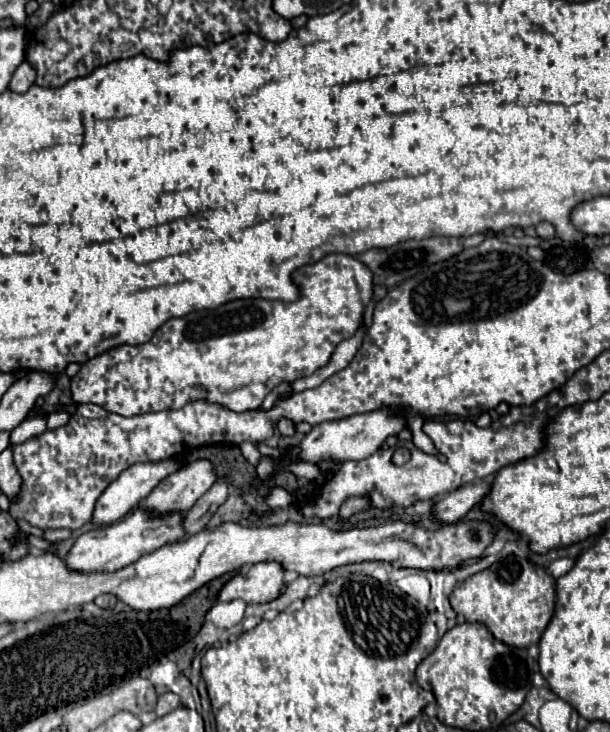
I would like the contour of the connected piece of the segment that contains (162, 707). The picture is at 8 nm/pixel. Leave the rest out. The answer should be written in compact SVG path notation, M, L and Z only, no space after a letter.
M166 692L158 698L158 704L156 704L156 716L164 716L168 712L172 712L175 708L180 706L180 696L176 696L174 692Z

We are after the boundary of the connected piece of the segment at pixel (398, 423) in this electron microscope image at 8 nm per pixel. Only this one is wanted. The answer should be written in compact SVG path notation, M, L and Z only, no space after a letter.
M364 412L364 416L348 416L348 420L334 420L334 422L324 422L316 424L300 442L300 460L308 462L320 462L324 458L334 458L334 460L362 460L376 452L382 442L404 430L408 424L408 416L388 416L388 412Z

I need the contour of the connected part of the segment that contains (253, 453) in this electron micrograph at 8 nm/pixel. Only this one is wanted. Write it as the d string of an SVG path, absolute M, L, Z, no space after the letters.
M244 442L244 444L240 444L240 450L242 450L244 458L246 458L246 460L248 460L252 466L260 464L260 460L262 460L262 454L258 452L258 448L256 448L252 442Z

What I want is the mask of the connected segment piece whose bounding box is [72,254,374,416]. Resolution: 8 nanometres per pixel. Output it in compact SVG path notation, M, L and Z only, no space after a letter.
M328 254L320 262L296 270L294 280L302 286L302 298L296 302L232 300L214 310L200 310L184 318L168 320L156 330L152 342L112 348L84 362L72 378L72 400L76 404L100 404L104 410L120 416L176 410L196 400L208 400L232 412L258 410L278 384L310 376L316 368L328 364L336 344L352 338L360 328L364 308L374 294L372 272L368 272L368 266L360 264L356 256L348 254Z

